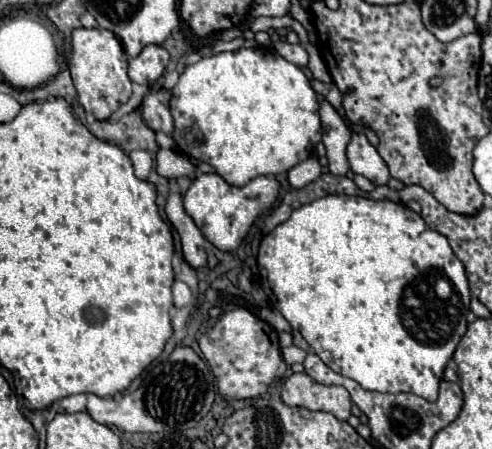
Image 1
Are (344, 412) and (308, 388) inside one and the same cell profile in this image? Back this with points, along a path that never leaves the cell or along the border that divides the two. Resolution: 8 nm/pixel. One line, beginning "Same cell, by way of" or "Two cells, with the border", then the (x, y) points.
Same cell, by way of (333, 403), (320, 402), (314, 405)

